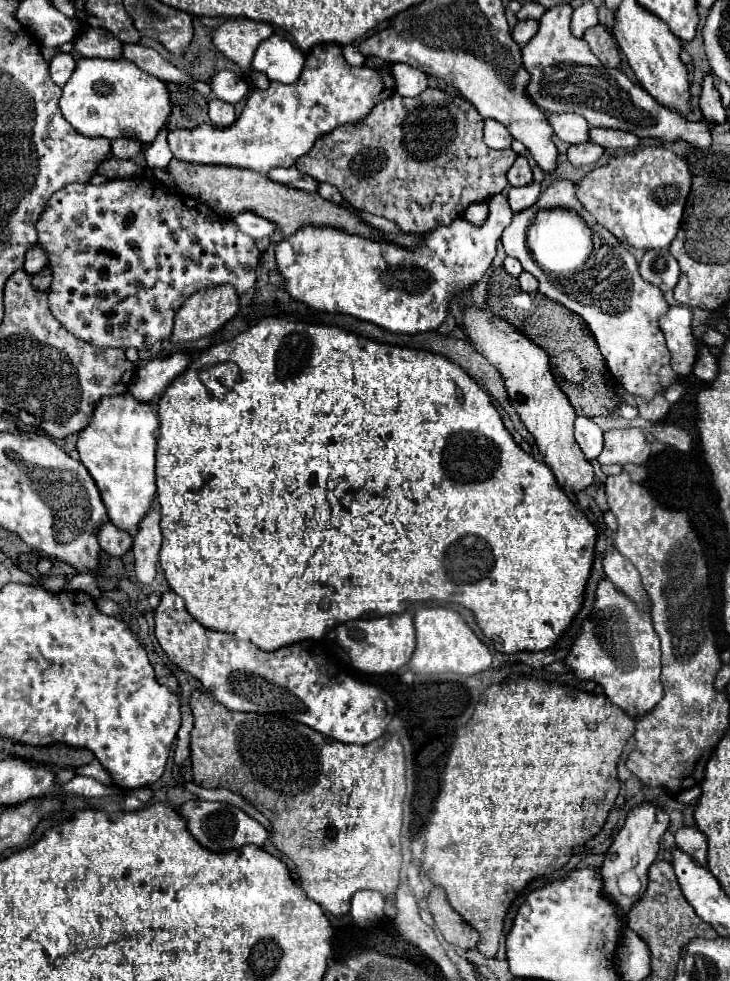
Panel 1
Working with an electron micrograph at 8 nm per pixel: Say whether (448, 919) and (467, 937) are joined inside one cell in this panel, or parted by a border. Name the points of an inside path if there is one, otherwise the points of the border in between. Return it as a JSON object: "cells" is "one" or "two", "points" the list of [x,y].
{"cells":"one","points":[[453,934]]}

